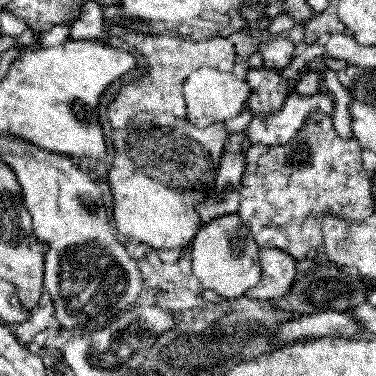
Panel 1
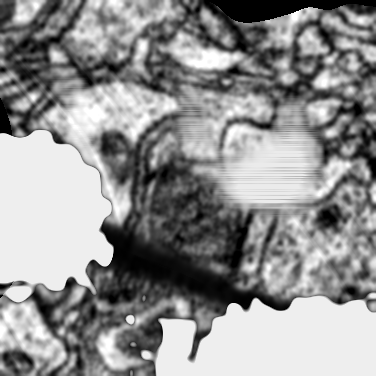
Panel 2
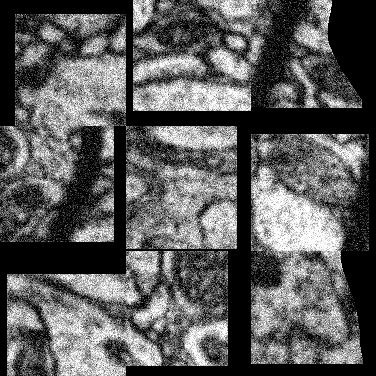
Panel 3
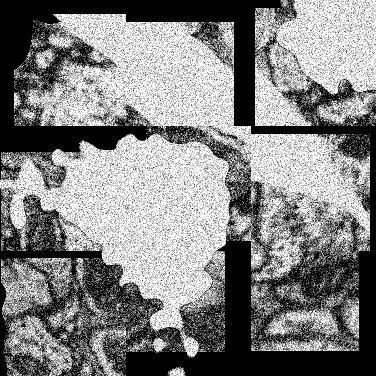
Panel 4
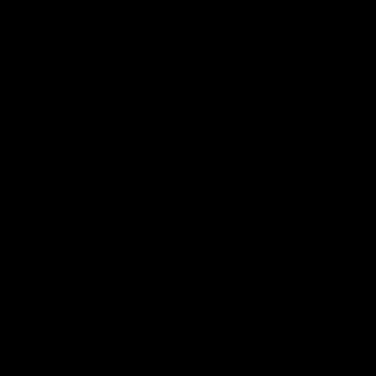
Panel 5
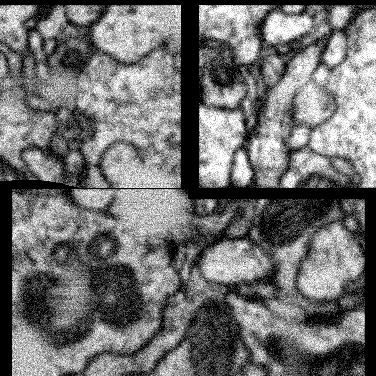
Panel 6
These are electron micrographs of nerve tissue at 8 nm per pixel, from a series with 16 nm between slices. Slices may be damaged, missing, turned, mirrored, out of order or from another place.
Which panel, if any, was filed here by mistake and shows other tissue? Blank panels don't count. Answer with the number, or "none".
6

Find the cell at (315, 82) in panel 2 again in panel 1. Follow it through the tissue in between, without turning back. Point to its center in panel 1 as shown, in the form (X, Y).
(282, 23)

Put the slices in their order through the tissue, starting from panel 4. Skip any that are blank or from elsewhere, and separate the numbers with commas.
4, 3, 1, 2

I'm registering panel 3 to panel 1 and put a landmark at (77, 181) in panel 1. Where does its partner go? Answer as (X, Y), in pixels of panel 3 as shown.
(110, 330)

